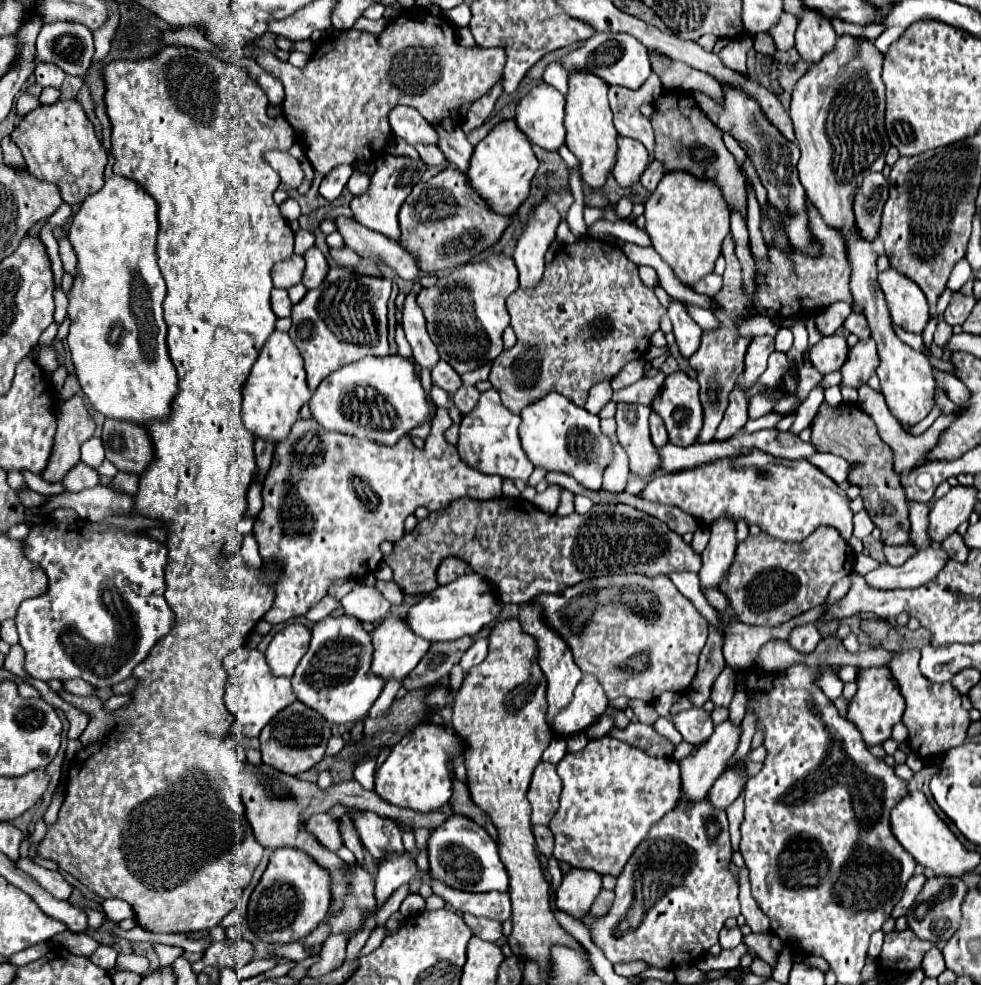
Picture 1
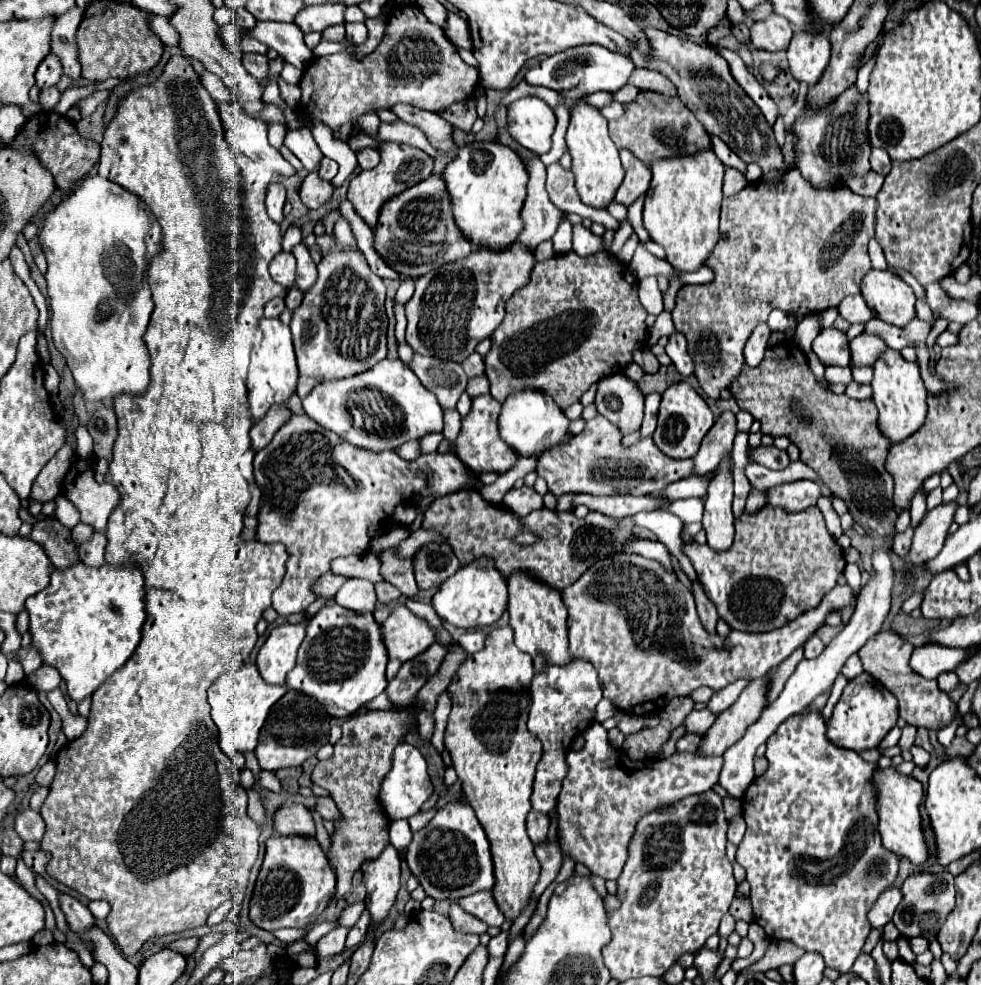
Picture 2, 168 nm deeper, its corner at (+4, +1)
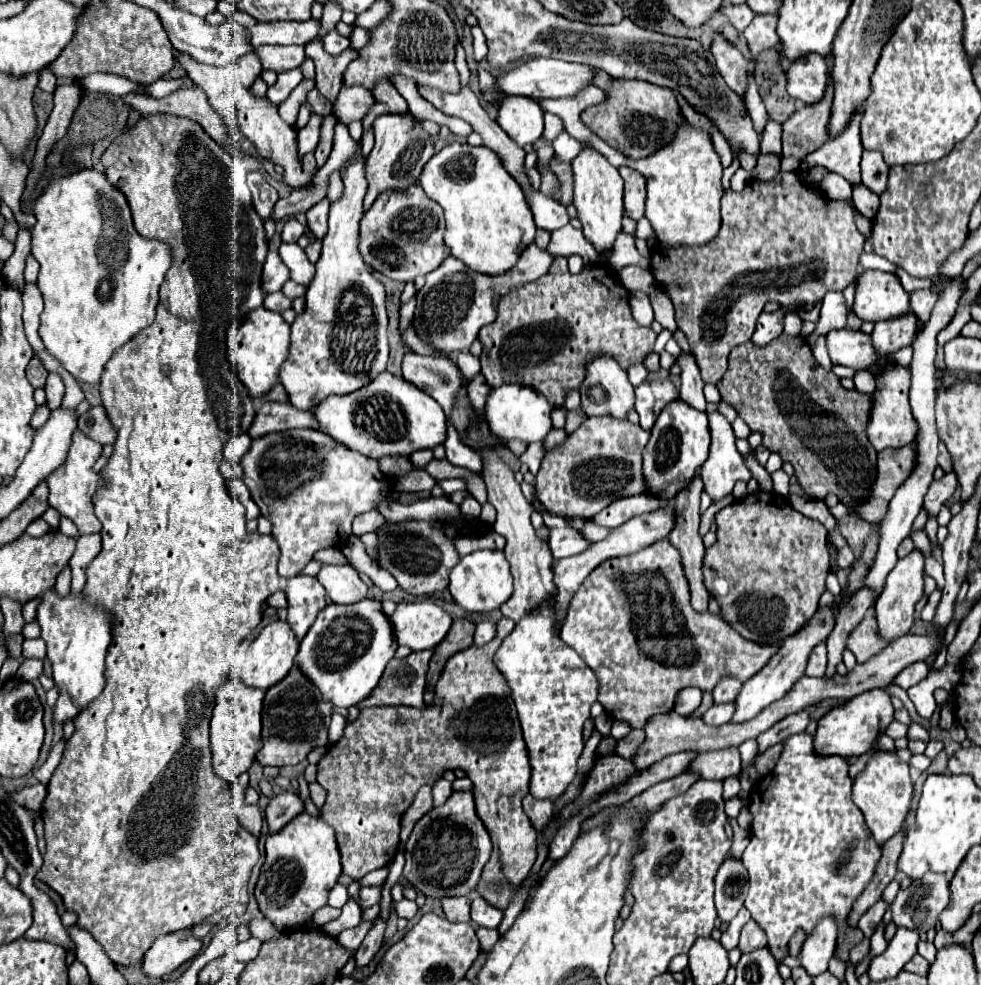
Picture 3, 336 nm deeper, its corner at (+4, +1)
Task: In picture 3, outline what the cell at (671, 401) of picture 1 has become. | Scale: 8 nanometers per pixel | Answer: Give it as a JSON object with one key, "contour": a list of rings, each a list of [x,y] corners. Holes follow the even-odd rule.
{"contour":[[[670,401],[666,409],[658,415],[658,421],[654,423],[654,429],[650,431],[650,441],[644,449],[644,477],[648,483],[648,491],[672,499],[676,493],[686,487],[696,469],[702,467],[702,463],[708,457],[708,445],[710,445],[710,427],[708,427],[708,413],[690,409],[686,401]]]}

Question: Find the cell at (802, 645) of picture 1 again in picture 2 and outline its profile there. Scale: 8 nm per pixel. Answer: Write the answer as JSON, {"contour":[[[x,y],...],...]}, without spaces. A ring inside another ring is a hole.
{"contour":[[[812,635],[812,637],[806,641],[806,645],[804,645],[804,657],[806,657],[806,659],[818,657],[822,651],[824,651],[824,643],[822,643],[816,635]]]}

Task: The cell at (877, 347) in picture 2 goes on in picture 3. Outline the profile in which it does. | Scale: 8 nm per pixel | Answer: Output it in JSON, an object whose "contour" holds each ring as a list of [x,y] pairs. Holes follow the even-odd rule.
{"contour":[[[910,311],[904,317],[890,319],[890,321],[878,321],[872,331],[872,345],[878,355],[894,353],[906,345],[912,345],[914,335],[918,329],[918,319]]]}

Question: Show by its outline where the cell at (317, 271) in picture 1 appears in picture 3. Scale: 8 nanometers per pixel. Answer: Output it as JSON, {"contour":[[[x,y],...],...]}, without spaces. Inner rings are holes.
{"contour":[[[282,243],[280,245],[280,257],[286,263],[286,267],[290,269],[290,279],[300,283],[300,285],[308,285],[314,277],[314,265],[308,261],[304,249],[298,243]]]}

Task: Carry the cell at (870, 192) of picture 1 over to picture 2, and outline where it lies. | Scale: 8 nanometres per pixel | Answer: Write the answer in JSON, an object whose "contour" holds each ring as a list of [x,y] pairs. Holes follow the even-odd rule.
{"contour":[[[788,169],[782,175],[782,179],[776,181],[776,183],[768,183],[764,179],[758,179],[756,183],[748,183],[740,193],[722,199],[720,241],[712,249],[710,257],[704,261],[704,265],[708,265],[714,271],[714,281],[712,283],[706,283],[706,285],[686,285],[686,287],[682,287],[680,293],[678,293],[678,297],[676,297],[676,309],[672,311],[672,319],[674,319],[676,331],[680,331],[686,337],[686,341],[688,341],[688,353],[690,353],[694,365],[696,365],[698,383],[700,383],[700,387],[704,389],[704,393],[710,399],[718,399],[718,393],[722,389],[726,389],[730,385],[730,381],[740,373],[740,367],[744,365],[742,349],[744,349],[750,333],[754,331],[754,327],[758,323],[766,321],[772,309],[780,309],[780,311],[784,311],[784,313],[788,313],[792,317],[804,317],[808,313],[824,311],[828,307],[838,307],[844,297],[860,293],[860,281],[872,269],[870,267],[870,257],[868,257],[868,241],[874,237],[874,215],[876,215],[876,199],[874,197],[856,195],[846,185],[832,185],[832,187],[824,187],[824,189],[812,187],[810,181],[806,181],[800,175],[798,169]]]}

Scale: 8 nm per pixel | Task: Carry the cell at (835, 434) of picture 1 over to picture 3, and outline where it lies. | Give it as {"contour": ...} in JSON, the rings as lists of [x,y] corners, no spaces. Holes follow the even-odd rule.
{"contour":[[[782,333],[760,349],[750,341],[734,347],[728,371],[716,387],[722,401],[732,405],[752,431],[762,433],[762,445],[780,451],[782,459],[794,465],[798,483],[814,499],[834,493],[850,509],[868,501],[878,457],[866,435],[872,399],[846,391],[834,373],[824,371],[804,337]]]}

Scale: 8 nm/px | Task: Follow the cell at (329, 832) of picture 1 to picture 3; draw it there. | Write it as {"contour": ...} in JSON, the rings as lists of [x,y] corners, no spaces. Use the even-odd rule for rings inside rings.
{"contour":[[[282,791],[266,807],[266,821],[268,821],[270,833],[278,833],[284,825],[288,825],[300,813],[304,813],[302,799],[292,791]]]}

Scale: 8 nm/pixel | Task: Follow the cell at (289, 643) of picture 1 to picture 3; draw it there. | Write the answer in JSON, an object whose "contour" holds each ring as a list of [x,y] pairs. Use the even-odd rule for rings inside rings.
{"contour":[[[272,621],[260,631],[260,635],[248,647],[246,663],[242,667],[242,679],[252,687],[270,689],[270,685],[276,685],[278,681],[282,681],[282,677],[286,677],[286,673],[290,673],[290,669],[294,667],[298,645],[300,641],[286,621]]]}

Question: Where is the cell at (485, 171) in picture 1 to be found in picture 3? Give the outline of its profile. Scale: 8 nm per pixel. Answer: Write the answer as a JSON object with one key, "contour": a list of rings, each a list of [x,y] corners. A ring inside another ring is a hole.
{"contour":[[[450,143],[442,151],[438,151],[428,163],[426,169],[420,175],[420,185],[426,191],[426,195],[444,209],[446,217],[446,233],[444,241],[450,247],[450,255],[462,259],[466,267],[472,271],[496,275],[496,273],[506,273],[516,261],[522,249],[534,241],[536,225],[532,219],[532,211],[526,203],[526,197],[522,193],[522,187],[518,181],[506,171],[502,165],[500,157],[492,151],[482,147],[472,147],[468,143]]]}

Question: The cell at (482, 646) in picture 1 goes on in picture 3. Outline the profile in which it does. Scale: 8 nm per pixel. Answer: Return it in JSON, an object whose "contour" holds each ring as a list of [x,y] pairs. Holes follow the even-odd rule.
{"contour":[[[482,621],[474,631],[474,645],[486,645],[496,635],[496,625],[492,621]]]}

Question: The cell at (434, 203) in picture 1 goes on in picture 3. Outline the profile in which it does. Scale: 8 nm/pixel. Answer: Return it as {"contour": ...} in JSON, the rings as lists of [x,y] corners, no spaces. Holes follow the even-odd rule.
{"contour":[[[410,185],[406,191],[386,191],[360,221],[360,253],[382,275],[404,283],[414,281],[434,271],[450,255],[444,243],[444,229],[442,207],[430,201],[420,185]]]}

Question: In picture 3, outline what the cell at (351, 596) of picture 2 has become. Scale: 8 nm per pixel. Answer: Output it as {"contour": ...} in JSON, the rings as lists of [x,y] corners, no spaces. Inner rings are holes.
{"contour":[[[324,565],[318,573],[318,581],[328,591],[328,597],[340,605],[358,603],[368,595],[368,587],[358,571],[348,565]]]}

